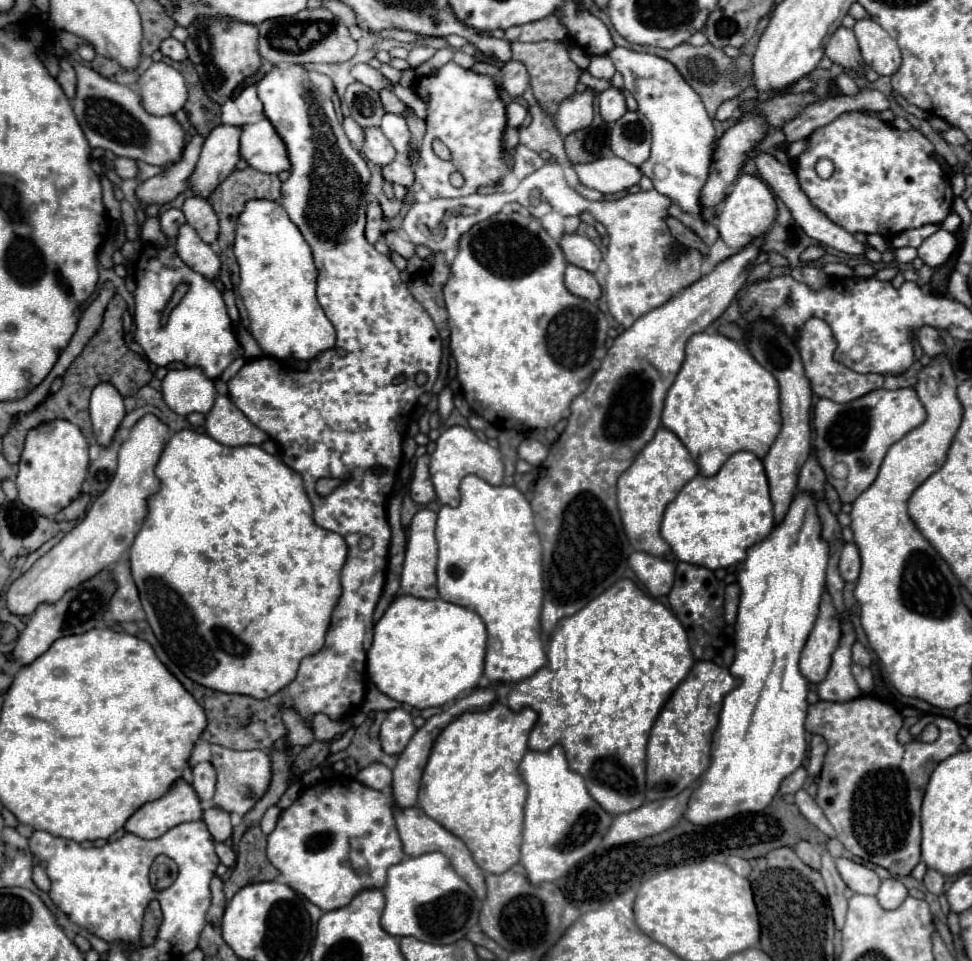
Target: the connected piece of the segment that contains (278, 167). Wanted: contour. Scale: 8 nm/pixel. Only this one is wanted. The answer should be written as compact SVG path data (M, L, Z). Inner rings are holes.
M268 119L242 127L240 153L250 167L262 173L282 173L290 169L286 145Z

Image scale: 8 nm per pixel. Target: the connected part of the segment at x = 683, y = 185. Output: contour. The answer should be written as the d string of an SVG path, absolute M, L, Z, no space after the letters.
M614 47L614 51L608 53L612 63L616 65L616 71L624 77L624 89L632 93L632 97L638 101L638 111L646 115L646 119L652 125L652 155L646 163L640 165L642 175L650 177L654 183L654 189L674 201L682 207L686 213L700 213L700 189L708 179L708 167L714 151L716 131L712 125L712 119L708 117L702 99L698 99L698 93L678 75L678 69L668 59L662 59L652 53L636 53L626 47Z

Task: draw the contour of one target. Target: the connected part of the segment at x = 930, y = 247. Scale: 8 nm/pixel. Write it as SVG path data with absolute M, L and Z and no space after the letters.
M938 229L934 235L930 235L920 247L918 247L918 257L932 269L942 267L948 257L956 249L956 237L948 233L946 229Z

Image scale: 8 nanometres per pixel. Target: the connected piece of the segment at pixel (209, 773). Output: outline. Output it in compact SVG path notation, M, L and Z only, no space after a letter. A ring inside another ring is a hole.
M210 761L198 763L192 769L192 775L194 775L192 787L196 789L198 797L200 799L212 799L214 797L214 787L216 787L216 771L214 771L212 763Z

